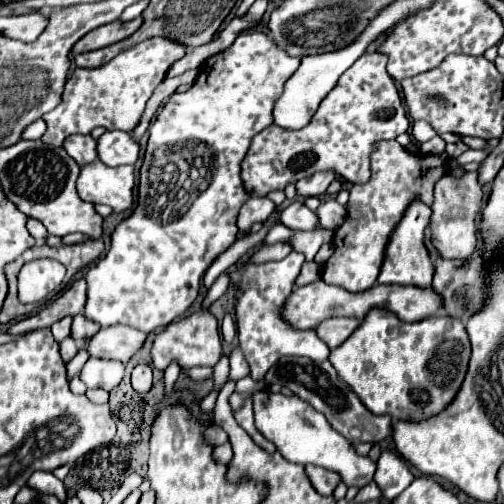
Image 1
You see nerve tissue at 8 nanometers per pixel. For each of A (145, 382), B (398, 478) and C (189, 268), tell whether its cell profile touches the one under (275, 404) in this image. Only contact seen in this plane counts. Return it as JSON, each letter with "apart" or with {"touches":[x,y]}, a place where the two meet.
{"A":"apart","B":{"touches":[374,471]},"C":"apart"}

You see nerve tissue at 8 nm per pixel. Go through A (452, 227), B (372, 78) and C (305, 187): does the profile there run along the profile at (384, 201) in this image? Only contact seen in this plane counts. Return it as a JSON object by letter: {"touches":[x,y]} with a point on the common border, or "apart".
{"A":{"touches":[434,187]},"B":{"touches":[369,161]},"C":"apart"}

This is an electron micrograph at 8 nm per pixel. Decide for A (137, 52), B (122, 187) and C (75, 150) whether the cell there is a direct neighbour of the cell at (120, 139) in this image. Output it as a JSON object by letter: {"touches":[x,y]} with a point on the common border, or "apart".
{"A":{"touches":[119,129]},"B":{"touches":[114,166]},"C":{"touches":[96,151]}}

